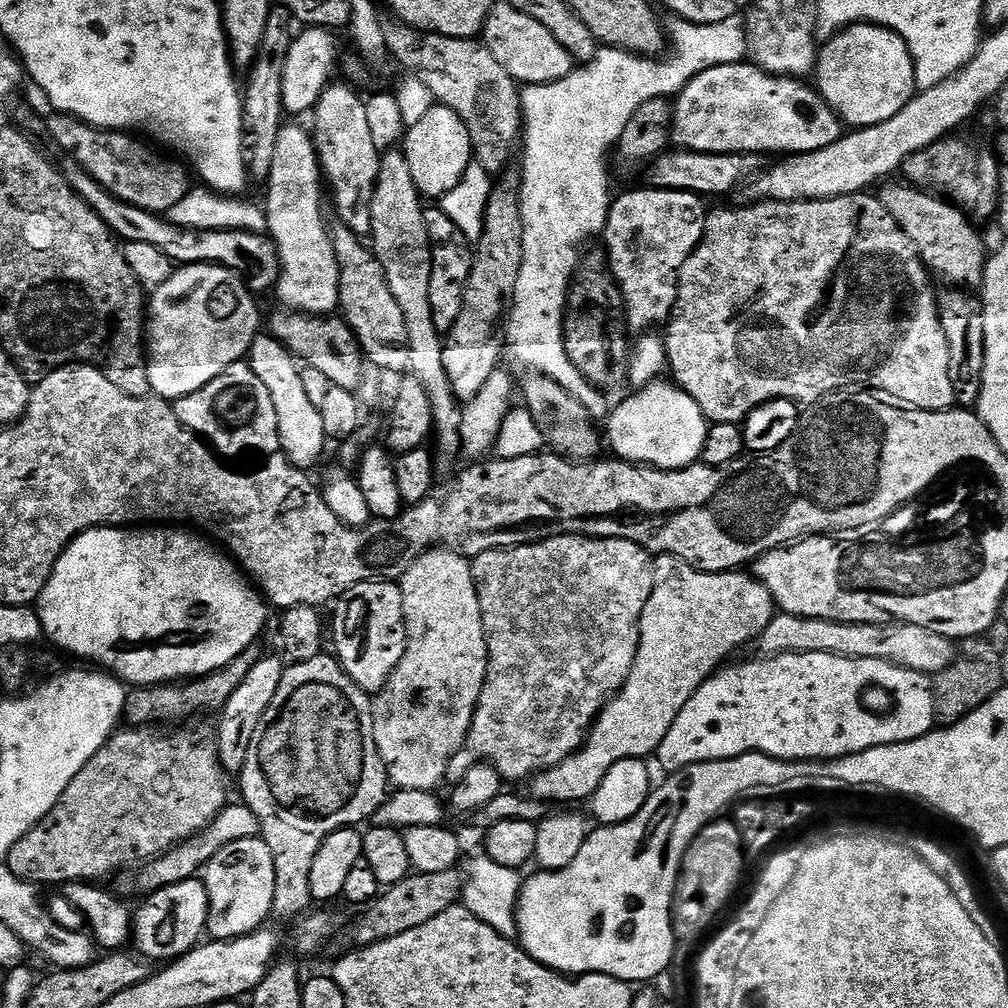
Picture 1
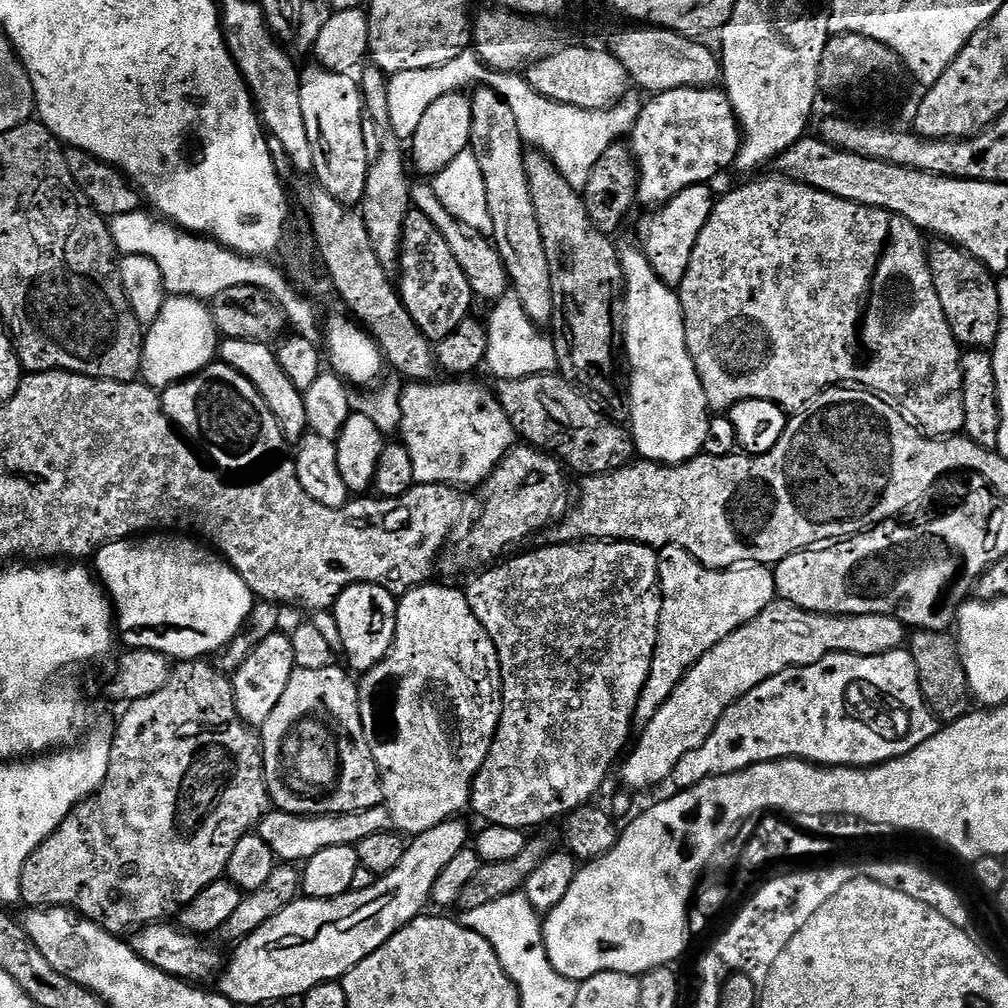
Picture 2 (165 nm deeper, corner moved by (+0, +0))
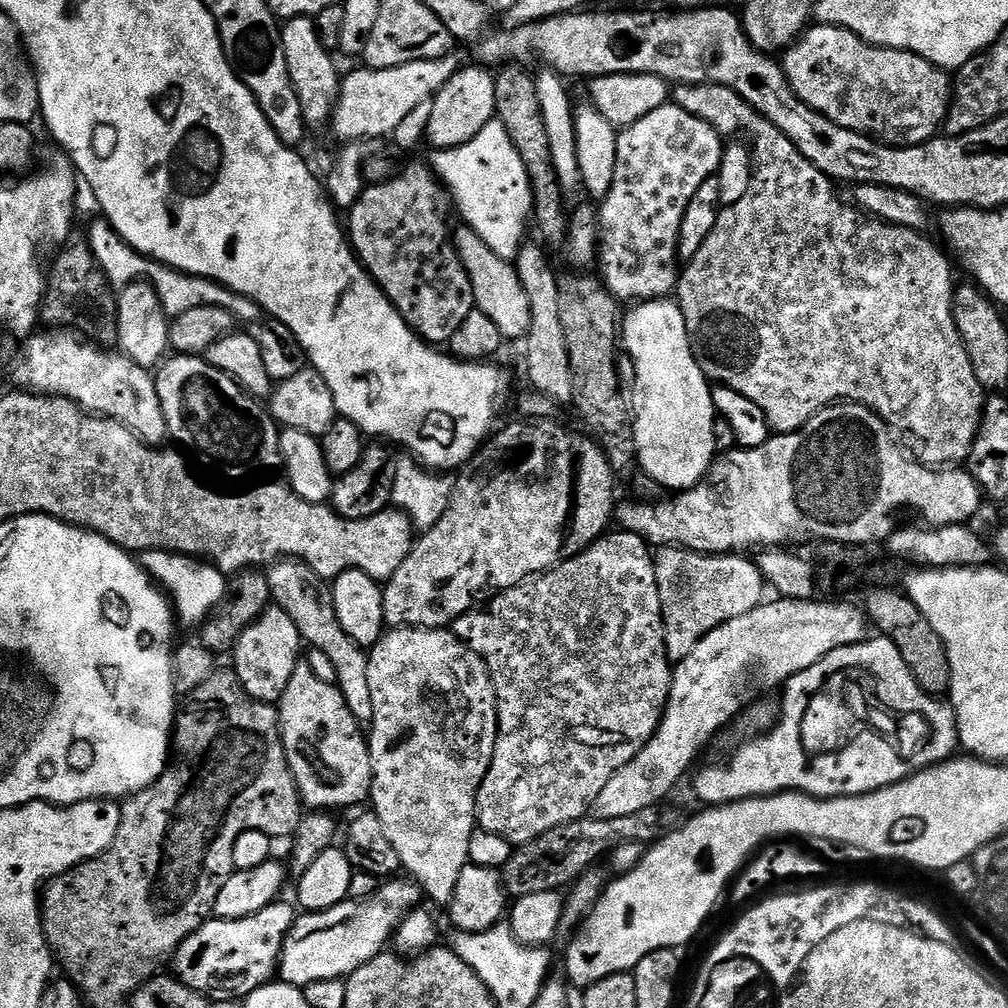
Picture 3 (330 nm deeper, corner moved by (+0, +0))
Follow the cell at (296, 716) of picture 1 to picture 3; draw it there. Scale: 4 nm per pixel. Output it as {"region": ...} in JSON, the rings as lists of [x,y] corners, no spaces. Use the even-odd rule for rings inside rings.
{"region":[[[307,662],[297,664],[290,678],[290,686],[278,701],[280,731],[284,733],[284,749],[288,754],[288,765],[296,779],[301,801],[312,810],[336,810],[352,808],[369,799],[372,790],[372,755],[368,753],[366,732],[361,721],[350,714],[346,698],[336,684],[327,684],[314,674]]]}

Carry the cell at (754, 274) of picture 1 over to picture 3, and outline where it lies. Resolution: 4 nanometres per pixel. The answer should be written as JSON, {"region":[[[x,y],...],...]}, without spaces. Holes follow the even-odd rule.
{"region":[[[682,84],[675,89],[674,103],[679,108],[685,108],[690,114],[694,114],[698,118],[702,118],[710,126],[714,126],[717,132],[727,134],[735,128],[752,128],[752,132],[756,135],[756,148],[754,144],[754,175],[752,177],[752,185],[747,194],[738,202],[721,207],[720,216],[716,220],[714,230],[710,230],[710,234],[706,238],[706,242],[702,242],[702,246],[698,250],[698,254],[694,254],[694,258],[687,261],[683,265],[680,279],[678,281],[678,303],[685,315],[686,330],[691,336],[692,343],[695,347],[697,361],[700,363],[701,370],[704,371],[709,381],[715,382],[717,385],[733,388],[738,390],[738,394],[742,394],[746,398],[750,398],[750,402],[758,402],[758,406],[762,406],[762,410],[768,419],[768,427],[773,433],[783,434],[785,432],[797,432],[803,424],[810,422],[810,418],[814,418],[814,414],[818,414],[828,405],[837,402],[851,402],[853,404],[865,404],[867,408],[878,413],[882,419],[888,422],[888,427],[895,430],[897,433],[905,432],[912,439],[912,448],[910,452],[919,463],[925,466],[960,466],[971,457],[972,447],[974,446],[974,438],[980,429],[980,419],[984,413],[984,401],[986,399],[986,391],[979,384],[978,378],[974,374],[974,366],[971,365],[970,357],[967,353],[966,346],[963,344],[963,338],[960,336],[959,328],[956,325],[955,314],[953,312],[954,305],[954,283],[952,284],[952,264],[946,257],[940,253],[940,248],[936,244],[931,244],[924,237],[923,231],[914,228],[903,228],[897,224],[886,224],[882,220],[877,220],[875,216],[869,216],[867,212],[859,207],[847,204],[842,197],[836,193],[837,185],[826,174],[822,174],[822,170],[818,170],[813,164],[808,161],[794,146],[794,142],[790,142],[790,138],[786,138],[786,134],[782,134],[782,130],[778,130],[778,126],[774,126],[767,118],[755,112],[742,97],[730,90],[730,86],[722,86],[721,84]]]}

